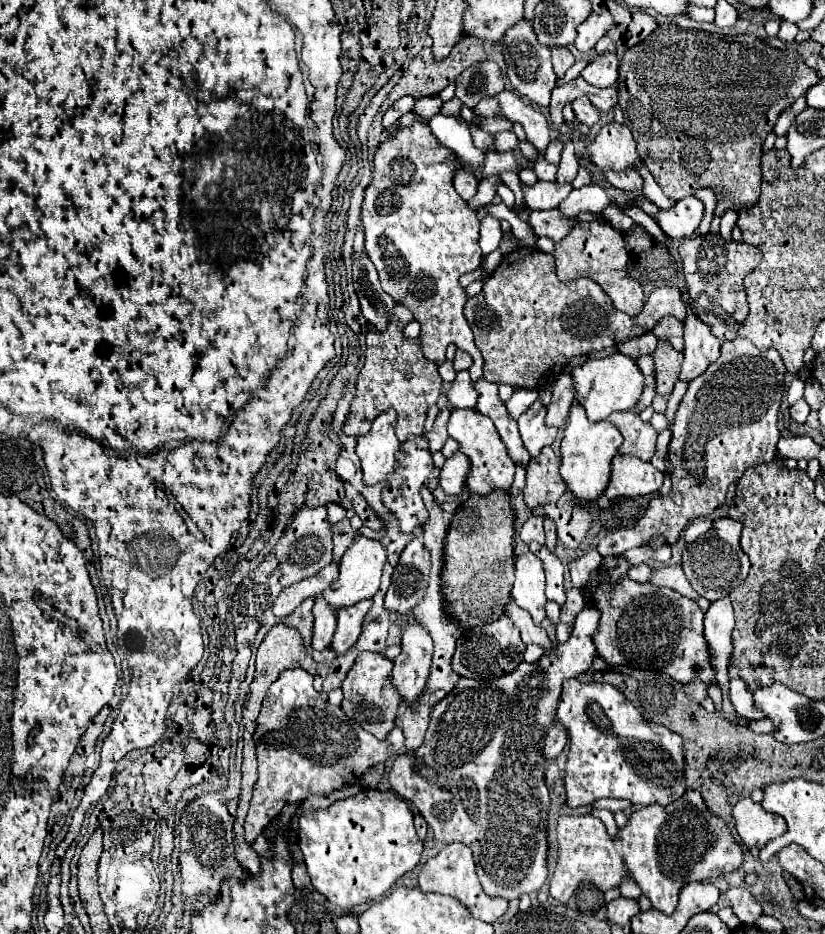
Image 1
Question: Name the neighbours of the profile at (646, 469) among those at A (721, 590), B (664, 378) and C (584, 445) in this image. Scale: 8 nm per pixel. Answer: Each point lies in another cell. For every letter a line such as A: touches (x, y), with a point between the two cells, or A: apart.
A: apart
B: apart
C: touches (609, 472)

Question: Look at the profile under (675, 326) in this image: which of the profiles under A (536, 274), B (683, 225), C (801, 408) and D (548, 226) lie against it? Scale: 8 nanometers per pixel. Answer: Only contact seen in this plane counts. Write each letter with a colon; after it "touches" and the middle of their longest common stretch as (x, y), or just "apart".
A: touches (666, 315)
B: apart
C: apart
D: apart

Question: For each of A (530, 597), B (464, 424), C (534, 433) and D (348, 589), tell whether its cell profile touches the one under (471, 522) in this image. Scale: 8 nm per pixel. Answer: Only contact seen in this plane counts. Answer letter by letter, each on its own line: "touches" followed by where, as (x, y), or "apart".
A: touches (513, 578)
B: touches (490, 492)
C: apart
D: apart

